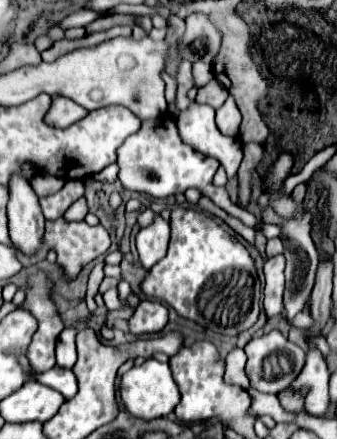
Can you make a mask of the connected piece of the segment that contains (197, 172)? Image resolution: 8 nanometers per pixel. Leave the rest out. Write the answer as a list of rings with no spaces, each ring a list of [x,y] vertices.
[[[170,113],[158,115],[158,119],[142,121],[140,131],[130,135],[126,139],[126,143],[122,143],[122,147],[118,147],[116,165],[118,165],[118,181],[128,191],[146,193],[146,195],[152,195],[152,197],[170,197],[170,195],[184,193],[186,189],[194,187],[202,195],[210,197],[220,209],[238,217],[246,225],[250,225],[252,228],[259,226],[267,239],[280,237],[280,227],[278,225],[257,224],[256,217],[252,213],[248,213],[246,209],[242,209],[238,204],[228,199],[226,189],[212,185],[212,177],[214,177],[216,169],[220,167],[220,163],[216,159],[208,157],[208,155],[198,153],[190,145],[182,143],[178,127],[176,127],[176,119]]]

